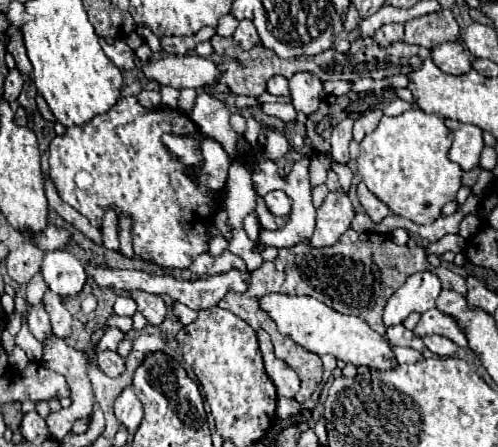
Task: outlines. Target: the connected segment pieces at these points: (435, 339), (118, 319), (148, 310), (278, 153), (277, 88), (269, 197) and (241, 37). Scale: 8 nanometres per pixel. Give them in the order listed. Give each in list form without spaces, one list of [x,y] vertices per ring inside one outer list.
[[[435,334],[433,336],[425,336],[423,342],[437,356],[453,356],[455,350],[457,350],[457,344],[451,342],[449,338],[445,338],[445,336],[435,336]]]
[[[109,316],[109,320],[107,320],[107,326],[117,326],[119,330],[123,330],[123,332],[129,332],[131,328],[133,328],[133,320],[131,318],[127,318],[127,316]]]
[[[131,292],[131,298],[137,302],[139,312],[143,312],[143,316],[147,318],[149,324],[161,324],[167,318],[167,306],[163,302],[163,298],[155,296],[155,294],[147,294],[147,292]]]
[[[263,126],[263,136],[265,136],[265,154],[271,160],[281,158],[289,150],[289,142],[287,142],[287,138],[283,134],[279,134],[279,132],[269,130],[267,126]]]
[[[273,76],[273,78],[267,82],[267,92],[273,94],[273,96],[289,96],[288,79],[283,78],[283,76]]]
[[[275,190],[275,192],[269,192],[265,194],[265,202],[267,202],[267,208],[275,214],[275,216],[287,216],[289,210],[291,210],[291,200],[285,192],[281,190]]]
[[[241,20],[239,26],[237,26],[237,30],[235,30],[235,34],[233,34],[233,38],[235,38],[237,44],[239,44],[241,48],[245,48],[245,50],[253,48],[253,46],[259,42],[257,30],[255,30],[255,26],[253,26],[251,20]]]

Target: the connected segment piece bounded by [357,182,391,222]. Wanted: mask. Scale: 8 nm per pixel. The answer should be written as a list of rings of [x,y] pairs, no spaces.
[[[363,182],[357,186],[357,196],[359,196],[359,202],[361,202],[363,210],[369,214],[369,218],[373,222],[381,222],[391,212],[373,192],[367,190],[367,186]]]

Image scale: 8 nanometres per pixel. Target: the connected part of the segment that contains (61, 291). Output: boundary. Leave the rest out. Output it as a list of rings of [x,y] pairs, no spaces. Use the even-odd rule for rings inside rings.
[[[69,250],[47,252],[41,264],[47,286],[59,296],[77,296],[87,280],[83,264]]]

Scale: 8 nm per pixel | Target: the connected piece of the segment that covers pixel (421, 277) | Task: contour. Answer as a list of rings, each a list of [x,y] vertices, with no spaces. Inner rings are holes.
[[[417,272],[387,300],[383,322],[385,326],[401,324],[411,312],[427,312],[435,306],[441,292],[441,280],[433,272]]]

